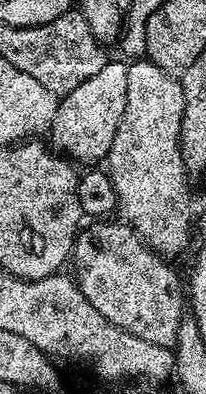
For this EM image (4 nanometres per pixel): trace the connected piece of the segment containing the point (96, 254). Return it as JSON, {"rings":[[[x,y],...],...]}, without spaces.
{"rings":[[[102,219],[91,229],[83,228],[78,234],[78,240],[72,254],[72,265],[78,268],[76,284],[78,290],[108,319],[108,323],[116,323],[124,331],[157,345],[177,346],[178,332],[184,320],[184,285],[178,282],[174,274],[173,264],[167,258],[155,253],[147,245],[143,236],[118,219]]]}

